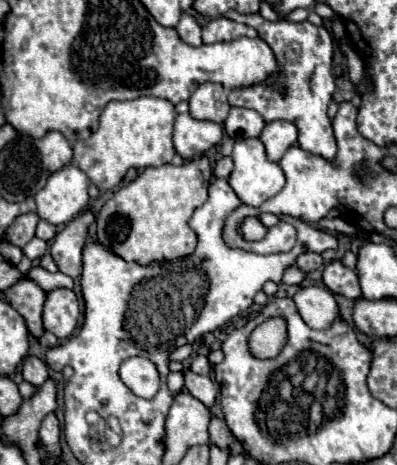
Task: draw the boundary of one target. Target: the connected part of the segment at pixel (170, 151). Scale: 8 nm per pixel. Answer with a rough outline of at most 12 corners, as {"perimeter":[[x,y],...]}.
{"perimeter":[[110,102],[72,162],[114,190],[130,168],[172,162],[176,110]]}

